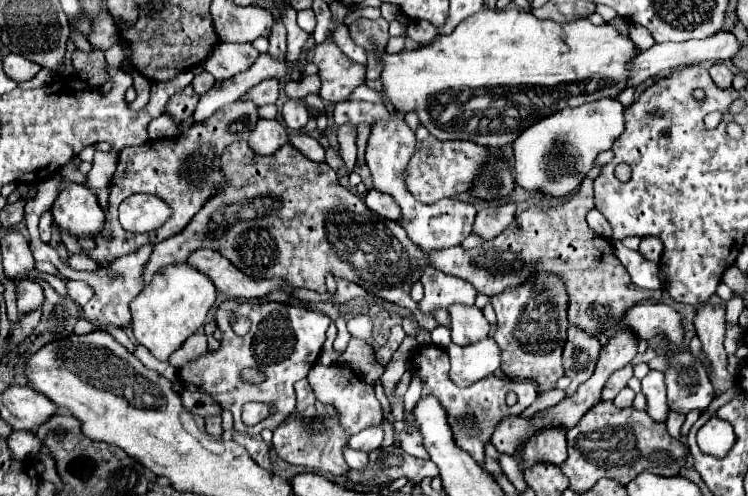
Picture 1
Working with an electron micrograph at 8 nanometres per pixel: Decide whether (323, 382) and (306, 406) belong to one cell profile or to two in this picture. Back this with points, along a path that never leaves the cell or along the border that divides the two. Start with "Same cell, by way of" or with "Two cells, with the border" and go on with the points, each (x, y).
Two cells, with the border (306, 379), (313, 389), (316, 401), (319, 401), (322, 405), (330, 406), (338, 414), (339, 424), (341, 424), (342, 429), (345, 429), (348, 437)

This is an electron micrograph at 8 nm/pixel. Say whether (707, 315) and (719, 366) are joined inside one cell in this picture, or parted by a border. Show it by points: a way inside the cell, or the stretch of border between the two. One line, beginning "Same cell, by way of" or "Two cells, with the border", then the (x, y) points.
Same cell, by way of (713, 340)

